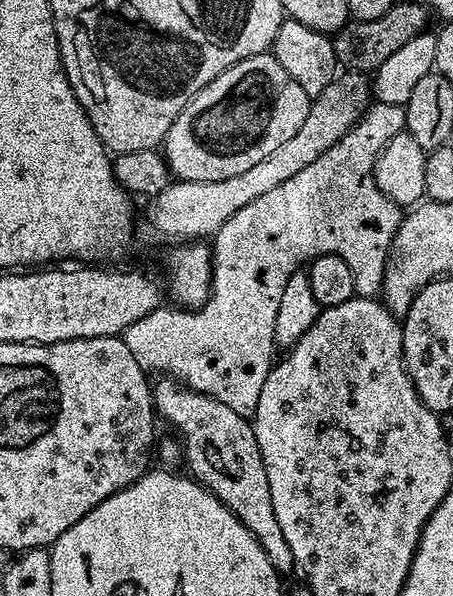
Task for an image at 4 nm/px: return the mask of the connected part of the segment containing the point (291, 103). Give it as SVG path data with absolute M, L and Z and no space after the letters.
M272 53L256 54L247 60L239 60L227 72L215 76L179 112L175 124L167 132L163 143L165 161L170 171L180 181L191 180L227 180L227 176L239 176L246 168L252 168L259 160L264 160L275 148L280 148L295 132L299 132L303 120L307 120L310 98L303 88L275 60Z

